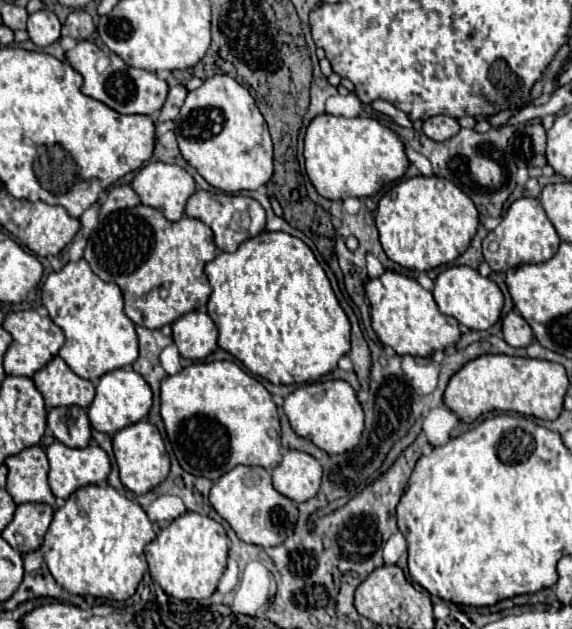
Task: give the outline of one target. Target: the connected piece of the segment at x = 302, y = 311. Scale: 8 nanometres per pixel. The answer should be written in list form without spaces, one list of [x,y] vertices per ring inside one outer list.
[[[262,232],[254,238],[248,238],[246,242],[242,242],[238,246],[238,250],[234,254],[230,252],[222,252],[218,258],[214,258],[210,264],[206,264],[206,276],[210,280],[210,286],[212,286],[212,294],[210,294],[210,300],[208,300],[208,316],[214,320],[220,336],[218,336],[218,346],[226,352],[230,352],[234,358],[238,358],[252,374],[256,376],[262,376],[266,380],[270,380],[272,384],[306,384],[306,382],[312,382],[312,380],[318,380],[320,376],[326,376],[328,372],[336,370],[338,366],[338,360],[350,350],[350,322],[344,314],[344,310],[340,308],[338,300],[336,300],[336,294],[326,278],[326,272],[322,270],[322,266],[318,264],[318,260],[314,258],[314,252],[298,238],[286,234],[286,232]]]

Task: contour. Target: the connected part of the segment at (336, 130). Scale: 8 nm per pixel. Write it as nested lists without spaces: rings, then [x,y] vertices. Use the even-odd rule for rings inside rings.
[[[318,114],[310,120],[304,134],[304,164],[306,174],[320,196],[344,200],[348,196],[372,196],[382,184],[400,178],[410,162],[398,136],[378,120]]]

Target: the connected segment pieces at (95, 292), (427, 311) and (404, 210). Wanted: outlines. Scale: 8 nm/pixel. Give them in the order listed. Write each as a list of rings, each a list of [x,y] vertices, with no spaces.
[[[82,258],[68,262],[60,272],[48,274],[42,286],[42,304],[50,320],[62,328],[66,342],[60,348],[60,358],[74,374],[86,380],[98,380],[102,374],[130,366],[138,358],[138,338],[134,322],[124,314],[122,292],[116,284],[100,280]]]
[[[386,270],[382,276],[366,280],[364,292],[370,302],[372,328],[376,336],[396,354],[430,356],[434,350],[444,350],[448,344],[458,342],[460,330],[456,318],[442,314],[432,298],[432,292],[424,290],[416,280]]]
[[[414,176],[396,182],[380,198],[376,208],[376,228],[390,260],[404,268],[426,272],[456,260],[468,248],[478,228],[478,210],[450,180],[440,176]]]

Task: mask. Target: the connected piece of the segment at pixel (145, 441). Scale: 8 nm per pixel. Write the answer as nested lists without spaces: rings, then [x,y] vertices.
[[[140,420],[136,424],[130,424],[122,430],[118,430],[112,436],[112,450],[114,450],[116,464],[118,464],[118,470],[122,476],[120,478],[122,484],[136,494],[150,492],[154,486],[158,486],[168,476],[170,458],[166,454],[166,448],[164,448],[158,428],[154,424],[150,424],[148,420]]]

